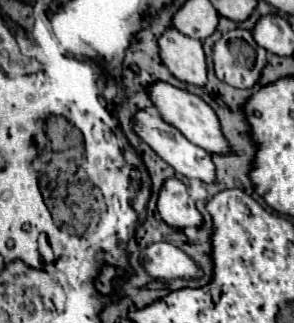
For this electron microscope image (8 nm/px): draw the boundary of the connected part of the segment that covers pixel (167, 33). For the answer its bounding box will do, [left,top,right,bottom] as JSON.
[158,26,206,86]

